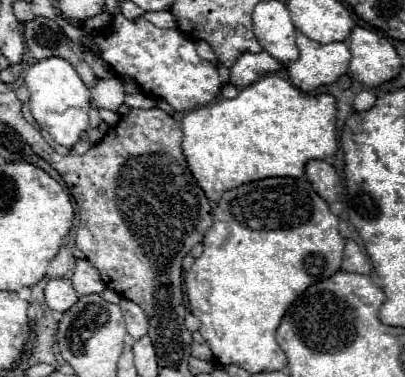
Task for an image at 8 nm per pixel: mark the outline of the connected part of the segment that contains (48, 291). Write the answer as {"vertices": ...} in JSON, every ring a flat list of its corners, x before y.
{"vertices":[[66,278,48,280,44,294,46,294,46,304,58,312,66,312,78,302,78,292,74,292,72,284]]}

